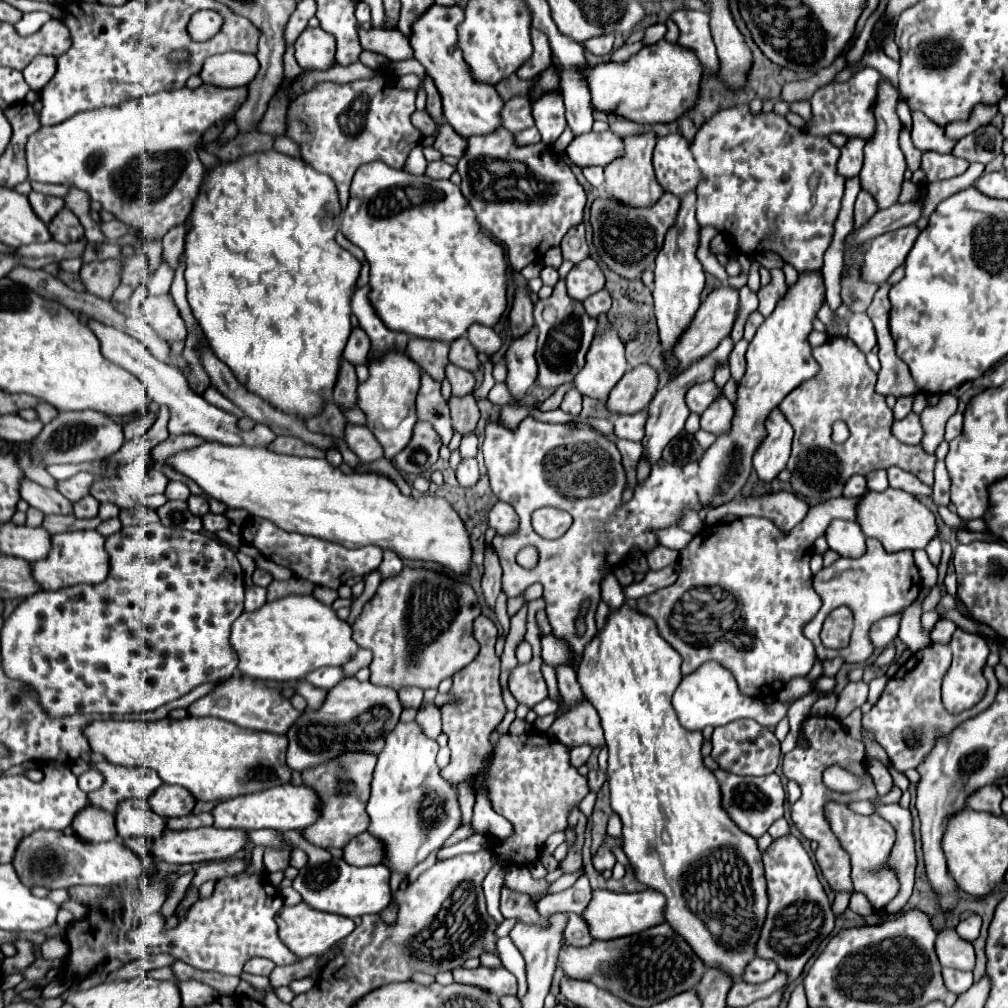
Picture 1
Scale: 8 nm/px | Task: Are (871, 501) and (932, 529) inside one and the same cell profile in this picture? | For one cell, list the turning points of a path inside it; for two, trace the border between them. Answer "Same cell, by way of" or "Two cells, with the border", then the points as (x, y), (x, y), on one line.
Same cell, by way of (903, 512)

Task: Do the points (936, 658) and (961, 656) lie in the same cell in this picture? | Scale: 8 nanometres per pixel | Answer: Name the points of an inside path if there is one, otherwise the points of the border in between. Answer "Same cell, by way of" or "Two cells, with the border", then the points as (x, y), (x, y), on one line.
Two cells, with the border (948, 645), (949, 651), (952, 651), (952, 663), (949, 665), (948, 671), (942, 680), (941, 699), (944, 708), (950, 712)

